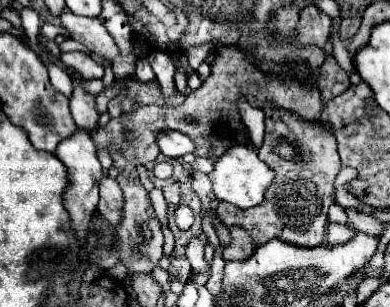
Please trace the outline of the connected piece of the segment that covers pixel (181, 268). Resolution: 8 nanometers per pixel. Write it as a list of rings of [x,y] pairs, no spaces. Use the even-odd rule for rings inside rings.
[[[176,251],[176,255],[174,255],[174,259],[176,261],[172,261],[172,265],[168,267],[168,275],[174,279],[180,279],[182,283],[186,283],[188,281],[188,277],[192,275],[192,267],[190,267],[190,263],[186,261],[186,257],[184,257],[184,251]]]

